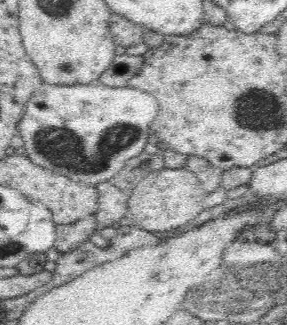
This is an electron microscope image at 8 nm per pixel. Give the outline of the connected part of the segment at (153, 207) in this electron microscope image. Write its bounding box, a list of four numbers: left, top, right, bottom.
[129,167,207,233]

